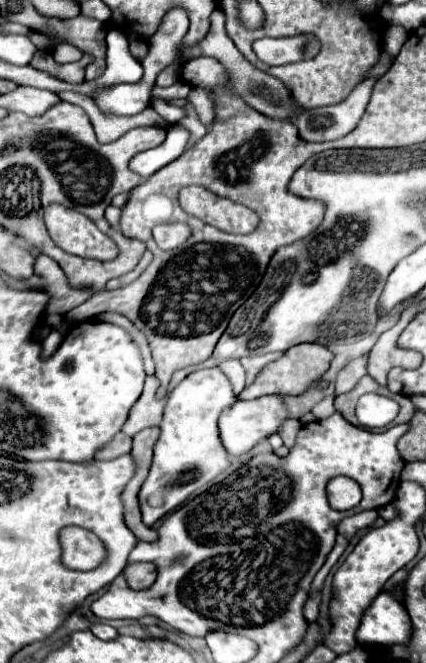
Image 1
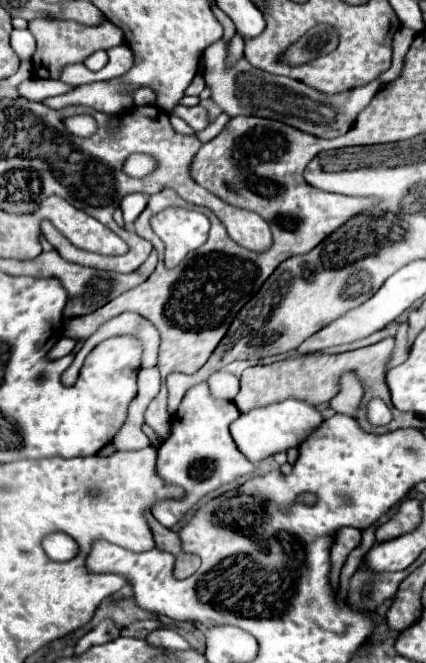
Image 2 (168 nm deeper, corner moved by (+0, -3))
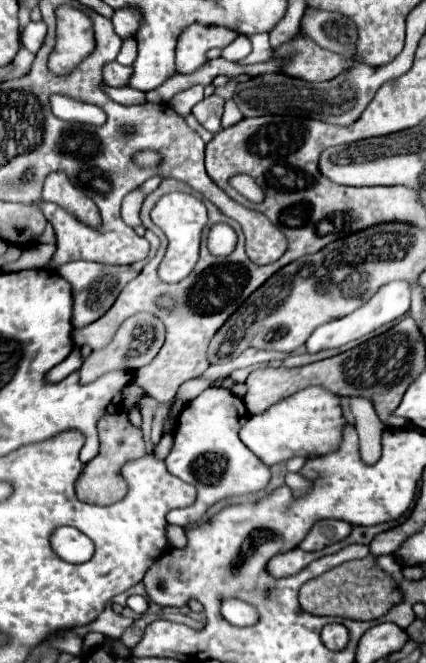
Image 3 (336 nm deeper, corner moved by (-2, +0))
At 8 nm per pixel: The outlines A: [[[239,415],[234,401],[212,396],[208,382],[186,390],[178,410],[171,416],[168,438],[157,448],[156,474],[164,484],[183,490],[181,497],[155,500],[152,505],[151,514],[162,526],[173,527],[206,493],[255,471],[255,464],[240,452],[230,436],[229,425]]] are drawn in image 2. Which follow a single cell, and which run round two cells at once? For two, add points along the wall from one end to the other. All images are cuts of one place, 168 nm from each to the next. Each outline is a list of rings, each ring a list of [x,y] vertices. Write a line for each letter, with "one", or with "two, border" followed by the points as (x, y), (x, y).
A: one

